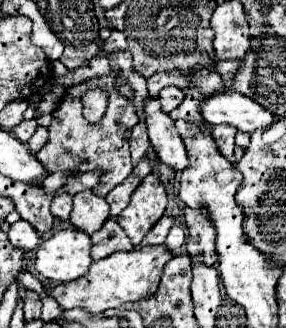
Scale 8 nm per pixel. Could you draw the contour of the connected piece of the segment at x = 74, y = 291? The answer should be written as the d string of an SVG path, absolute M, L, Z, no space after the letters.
M161 244L161 246L147 246L131 252L115 252L103 260L97 260L91 264L89 272L73 280L69 284L59 284L49 290L49 294L59 302L63 310L71 308L83 308L87 312L105 312L109 308L117 308L123 302L139 302L143 298L149 298L155 294L159 280L163 276L163 266L173 258L173 254Z

